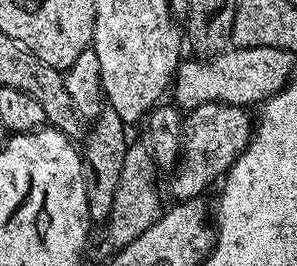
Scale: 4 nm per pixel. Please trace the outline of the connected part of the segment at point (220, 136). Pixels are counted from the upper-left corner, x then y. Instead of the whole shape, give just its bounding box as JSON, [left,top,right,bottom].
[172,102,254,200]

